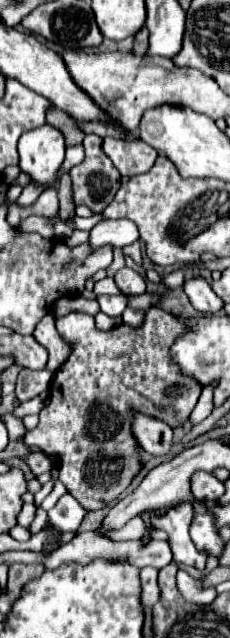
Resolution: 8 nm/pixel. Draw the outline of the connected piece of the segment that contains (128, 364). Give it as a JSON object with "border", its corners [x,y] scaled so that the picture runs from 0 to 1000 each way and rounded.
{"border":[[[661,481],[635,487],[635,497],[609,513],[574,509],[513,509],[470,519],[435,519],[400,494],[374,491],[296,491],[243,500],[243,516],[261,528],[304,541],[304,560],[287,569],[235,585],[217,603],[217,632],[165,647],[174,663],[157,672],[113,679],[113,701],[174,704],[191,710],[261,710],[261,754],[287,760],[296,773],[383,801],[443,798],[461,788],[496,785],[504,779],[539,776],[548,766],[574,760],[591,745],[617,735],[617,726],[591,710],[591,688],[565,672],[565,638],[591,644],[652,647],[696,654],[704,644],[748,650],[826,647],[870,622],[878,607],[843,594],[809,594],[730,563],[730,544],[783,522],[783,509],[748,491]]]}

